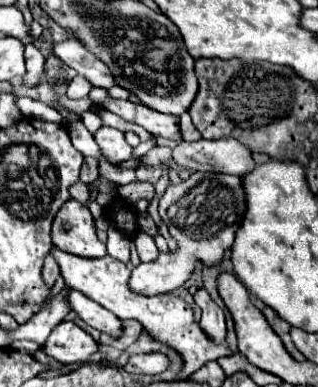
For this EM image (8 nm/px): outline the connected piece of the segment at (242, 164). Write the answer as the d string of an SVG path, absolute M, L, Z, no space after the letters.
M232 136L212 142L182 140L174 148L174 162L190 172L212 170L212 172L236 174L236 176L246 176L246 172L252 172L256 166L252 160L252 150Z

